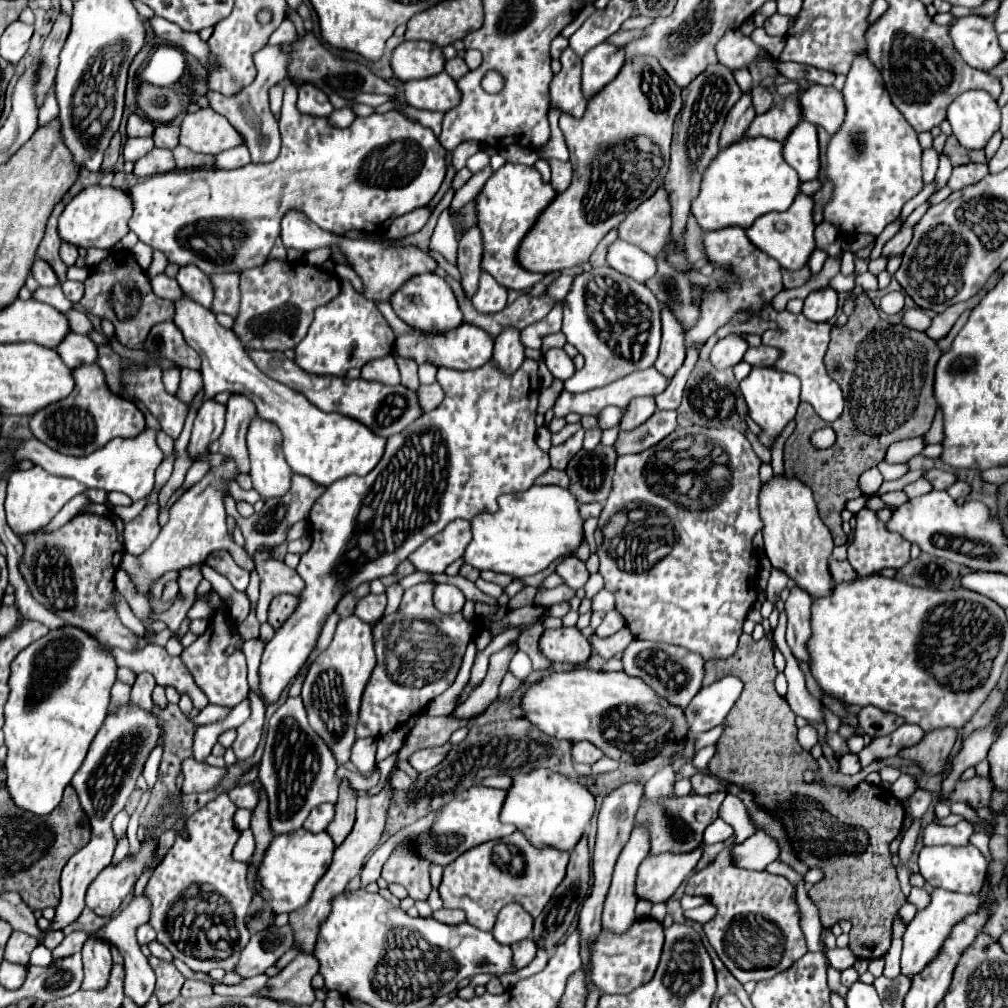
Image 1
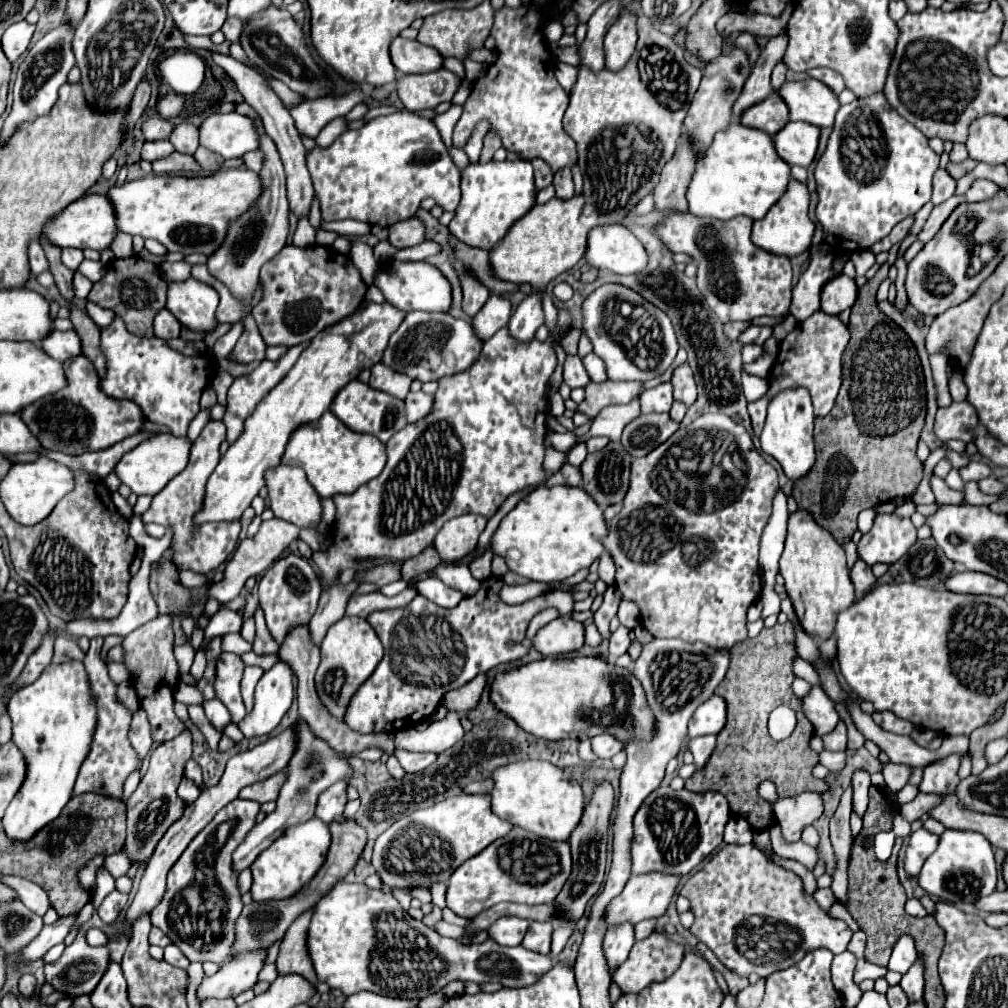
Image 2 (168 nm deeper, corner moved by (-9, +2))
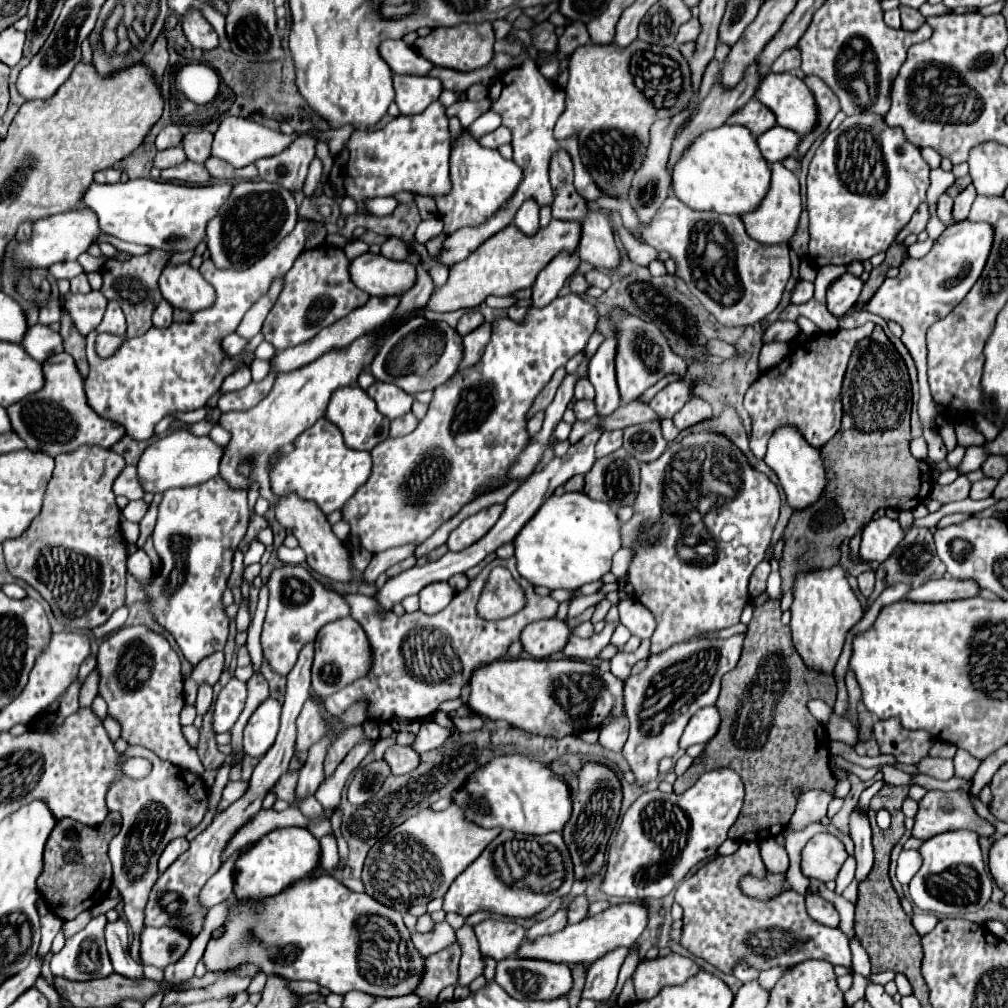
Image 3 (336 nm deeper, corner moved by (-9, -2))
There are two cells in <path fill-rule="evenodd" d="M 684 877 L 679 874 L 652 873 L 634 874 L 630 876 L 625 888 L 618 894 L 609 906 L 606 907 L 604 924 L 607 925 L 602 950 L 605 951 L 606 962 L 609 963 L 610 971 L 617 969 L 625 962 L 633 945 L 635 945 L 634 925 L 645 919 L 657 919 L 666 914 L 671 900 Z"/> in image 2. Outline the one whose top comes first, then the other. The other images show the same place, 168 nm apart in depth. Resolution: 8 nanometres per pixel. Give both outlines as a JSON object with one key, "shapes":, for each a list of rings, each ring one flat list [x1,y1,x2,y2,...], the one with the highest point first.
{"shapes":[[[652,871,652,873,646,874,632,873,621,894,618,894,610,902,609,906,606,907,604,924,607,925,607,928,611,928,612,925,622,925,626,921,629,921,630,925,635,925,648,918,660,918,666,914,677,890,677,886,683,880,684,877,682,875,658,873,658,871]],[[629,921,622,925,612,925,606,929,602,950,605,951,606,962,610,971,617,969,625,962,633,945,635,945,635,929]]]}

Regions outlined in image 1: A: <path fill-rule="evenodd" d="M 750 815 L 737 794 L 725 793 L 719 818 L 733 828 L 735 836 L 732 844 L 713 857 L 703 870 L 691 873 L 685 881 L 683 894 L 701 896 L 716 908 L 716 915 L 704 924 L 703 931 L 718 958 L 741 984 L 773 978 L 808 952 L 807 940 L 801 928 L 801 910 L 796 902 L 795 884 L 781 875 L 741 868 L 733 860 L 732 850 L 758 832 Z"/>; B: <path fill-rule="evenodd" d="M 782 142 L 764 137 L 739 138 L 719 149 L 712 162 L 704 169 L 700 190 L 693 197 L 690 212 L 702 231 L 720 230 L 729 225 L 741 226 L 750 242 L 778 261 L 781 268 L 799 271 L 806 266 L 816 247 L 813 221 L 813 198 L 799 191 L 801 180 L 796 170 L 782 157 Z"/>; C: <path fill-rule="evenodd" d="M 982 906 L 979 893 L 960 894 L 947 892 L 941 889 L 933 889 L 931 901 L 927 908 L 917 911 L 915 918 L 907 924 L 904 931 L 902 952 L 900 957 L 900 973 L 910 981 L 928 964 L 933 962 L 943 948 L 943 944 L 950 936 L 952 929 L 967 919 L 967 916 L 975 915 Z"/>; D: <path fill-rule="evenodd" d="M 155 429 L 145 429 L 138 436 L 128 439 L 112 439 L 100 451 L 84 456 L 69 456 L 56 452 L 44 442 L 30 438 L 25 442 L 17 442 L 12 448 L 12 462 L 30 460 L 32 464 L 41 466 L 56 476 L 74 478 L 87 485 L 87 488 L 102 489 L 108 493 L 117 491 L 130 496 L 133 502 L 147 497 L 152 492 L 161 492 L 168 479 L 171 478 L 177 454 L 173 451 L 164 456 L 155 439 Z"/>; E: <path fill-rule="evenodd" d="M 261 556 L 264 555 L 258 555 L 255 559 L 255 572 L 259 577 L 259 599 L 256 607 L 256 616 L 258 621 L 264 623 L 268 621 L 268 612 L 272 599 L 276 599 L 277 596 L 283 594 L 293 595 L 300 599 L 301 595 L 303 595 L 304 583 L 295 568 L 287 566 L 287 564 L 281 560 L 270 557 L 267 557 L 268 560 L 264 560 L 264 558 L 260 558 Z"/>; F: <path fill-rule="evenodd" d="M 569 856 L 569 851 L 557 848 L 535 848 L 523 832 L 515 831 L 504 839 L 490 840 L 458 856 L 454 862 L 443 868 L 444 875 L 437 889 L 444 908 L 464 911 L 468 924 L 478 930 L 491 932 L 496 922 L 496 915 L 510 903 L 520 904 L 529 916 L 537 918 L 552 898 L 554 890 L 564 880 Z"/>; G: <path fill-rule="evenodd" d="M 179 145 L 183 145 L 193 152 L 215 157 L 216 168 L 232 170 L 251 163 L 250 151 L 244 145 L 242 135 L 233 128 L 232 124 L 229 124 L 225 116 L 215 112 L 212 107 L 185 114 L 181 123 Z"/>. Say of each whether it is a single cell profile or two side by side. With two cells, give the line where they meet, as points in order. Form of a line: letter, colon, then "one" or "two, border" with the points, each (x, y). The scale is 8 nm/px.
A: one
B: two, border (799, 191), (786, 209), (767, 211), (745, 229)
C: one
D: two, border (165, 456), (155, 469), (154, 487)
E: one
F: one
G: two, border (243, 145), (231, 147), (214, 156)

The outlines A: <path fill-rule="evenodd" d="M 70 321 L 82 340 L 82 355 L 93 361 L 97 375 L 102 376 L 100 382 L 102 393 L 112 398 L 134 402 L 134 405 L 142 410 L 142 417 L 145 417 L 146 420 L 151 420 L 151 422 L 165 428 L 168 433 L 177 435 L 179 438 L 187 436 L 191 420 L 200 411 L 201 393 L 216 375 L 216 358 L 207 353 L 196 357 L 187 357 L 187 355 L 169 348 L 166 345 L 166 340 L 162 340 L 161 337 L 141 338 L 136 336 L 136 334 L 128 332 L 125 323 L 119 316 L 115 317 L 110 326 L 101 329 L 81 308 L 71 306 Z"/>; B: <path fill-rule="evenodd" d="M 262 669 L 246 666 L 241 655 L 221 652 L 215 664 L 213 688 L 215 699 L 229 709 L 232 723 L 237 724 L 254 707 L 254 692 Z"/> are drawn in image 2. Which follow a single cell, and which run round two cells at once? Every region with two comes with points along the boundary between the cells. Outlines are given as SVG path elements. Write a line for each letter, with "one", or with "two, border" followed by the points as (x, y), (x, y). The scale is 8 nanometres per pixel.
A: two, border (101, 329), (99, 346), (101, 353), (105, 357), (105, 373), (103, 376)
B: two, border (246, 666), (239, 689), (244, 708), (248, 712)

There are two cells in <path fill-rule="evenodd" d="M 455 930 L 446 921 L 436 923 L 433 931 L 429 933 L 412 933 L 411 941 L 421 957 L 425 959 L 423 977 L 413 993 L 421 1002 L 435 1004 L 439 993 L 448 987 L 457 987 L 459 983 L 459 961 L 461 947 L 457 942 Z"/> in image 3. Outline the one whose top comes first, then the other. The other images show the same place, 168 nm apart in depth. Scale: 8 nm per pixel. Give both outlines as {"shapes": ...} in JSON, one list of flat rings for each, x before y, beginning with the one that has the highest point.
{"shapes":[[[443,921,436,923,434,930,429,933,412,933,411,941,421,957,427,959,454,944,457,941,455,932,449,923]],[[456,941,446,950,425,959,423,977,417,989,413,990,421,1002,435,1004,443,989,458,986,461,951]]]}

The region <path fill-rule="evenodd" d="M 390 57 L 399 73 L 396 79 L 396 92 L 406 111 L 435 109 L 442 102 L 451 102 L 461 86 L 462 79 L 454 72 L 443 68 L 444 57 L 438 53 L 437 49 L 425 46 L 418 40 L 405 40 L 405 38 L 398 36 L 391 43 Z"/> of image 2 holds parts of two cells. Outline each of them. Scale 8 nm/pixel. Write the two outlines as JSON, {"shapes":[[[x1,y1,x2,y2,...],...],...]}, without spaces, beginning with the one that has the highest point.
{"shapes":[[[401,36,391,43,390,57,399,75,433,72,443,68,444,63,444,57,437,49]],[[441,68,425,74,399,75,395,88,406,111,419,111,451,102,461,81,454,72]]]}

